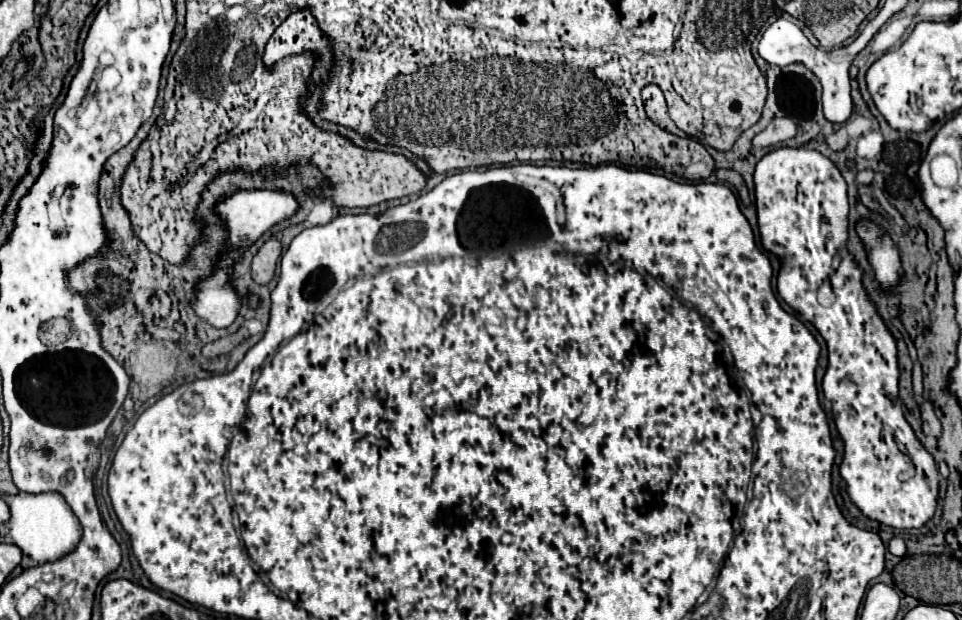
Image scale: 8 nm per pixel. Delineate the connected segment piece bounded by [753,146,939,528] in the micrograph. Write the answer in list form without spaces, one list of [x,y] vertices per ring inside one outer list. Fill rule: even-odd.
[[[775,148],[765,154],[755,166],[754,193],[759,216],[761,244],[765,250],[781,258],[781,270],[777,276],[779,296],[805,320],[809,320],[827,342],[829,366],[823,378],[823,394],[833,404],[833,420],[845,442],[845,456],[841,462],[841,476],[847,482],[847,492],[859,510],[891,528],[921,528],[935,514],[935,500],[939,492],[939,474],[933,456],[921,446],[913,428],[903,416],[899,406],[899,364],[897,344],[887,330],[877,306],[871,302],[865,284],[863,270],[855,256],[847,250],[849,240],[849,200],[847,182],[839,168],[821,152],[807,148]],[[829,280],[835,294],[831,306],[823,306],[817,300],[819,286]]]

